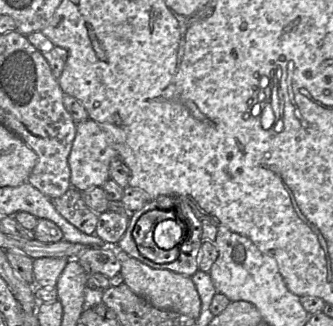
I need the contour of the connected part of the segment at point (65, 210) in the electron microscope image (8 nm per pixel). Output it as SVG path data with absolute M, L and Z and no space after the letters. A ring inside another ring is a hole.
M69 188L62 196L51 199L58 213L86 234L95 234L98 214L83 201L81 191Z

